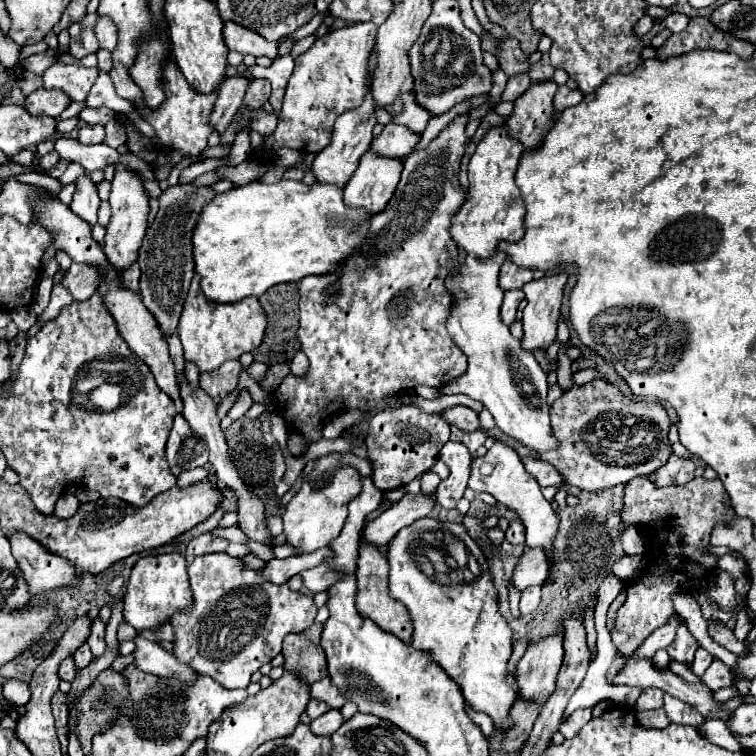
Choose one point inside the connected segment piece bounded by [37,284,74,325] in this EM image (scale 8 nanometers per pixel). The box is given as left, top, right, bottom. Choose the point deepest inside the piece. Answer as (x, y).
(60, 297)

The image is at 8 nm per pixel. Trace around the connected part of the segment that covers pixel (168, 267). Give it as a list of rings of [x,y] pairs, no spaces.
[[[194,183],[168,187],[160,195],[160,211],[154,223],[148,227],[146,237],[140,247],[138,265],[142,269],[140,277],[140,297],[146,309],[156,317],[164,335],[172,333],[178,327],[182,313],[182,303],[186,299],[190,279],[194,275],[194,257],[192,257],[192,235],[204,205],[212,201],[216,191],[212,187],[198,187]]]

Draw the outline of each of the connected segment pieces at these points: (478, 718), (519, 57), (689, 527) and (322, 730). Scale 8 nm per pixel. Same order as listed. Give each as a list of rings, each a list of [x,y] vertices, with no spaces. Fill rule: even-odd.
[[[467,704],[467,714],[471,719],[474,719],[474,721],[478,723],[478,726],[488,739],[494,735],[494,723],[492,723],[492,719],[490,719],[486,713],[477,712],[469,704]]]
[[[512,37],[500,41],[500,57],[498,57],[498,61],[500,61],[502,71],[504,71],[508,77],[530,71],[528,57],[522,53],[518,41],[512,39]]]
[[[636,477],[628,485],[624,485],[624,503],[622,503],[622,523],[626,527],[654,527],[660,529],[656,535],[650,537],[650,551],[648,563],[660,567],[664,571],[662,577],[658,575],[642,575],[630,583],[626,583],[626,601],[616,611],[614,627],[612,627],[612,641],[620,649],[624,657],[630,657],[640,643],[658,627],[666,625],[676,613],[672,595],[688,593],[690,591],[690,577],[686,571],[688,563],[700,565],[712,575],[718,567],[718,557],[704,551],[710,547],[710,533],[720,523],[732,523],[734,509],[730,505],[730,497],[720,479],[704,479],[694,477],[682,487],[656,487],[648,477]],[[656,551],[656,557],[654,557]]]
[[[330,709],[310,723],[310,731],[316,735],[332,735],[340,729],[342,723],[344,723],[342,713],[338,709]]]

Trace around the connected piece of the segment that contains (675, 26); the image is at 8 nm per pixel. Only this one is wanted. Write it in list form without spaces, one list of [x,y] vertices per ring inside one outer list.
[[[668,15],[664,19],[664,25],[672,31],[672,33],[678,33],[678,31],[684,31],[686,25],[688,25],[688,17],[686,15]]]

